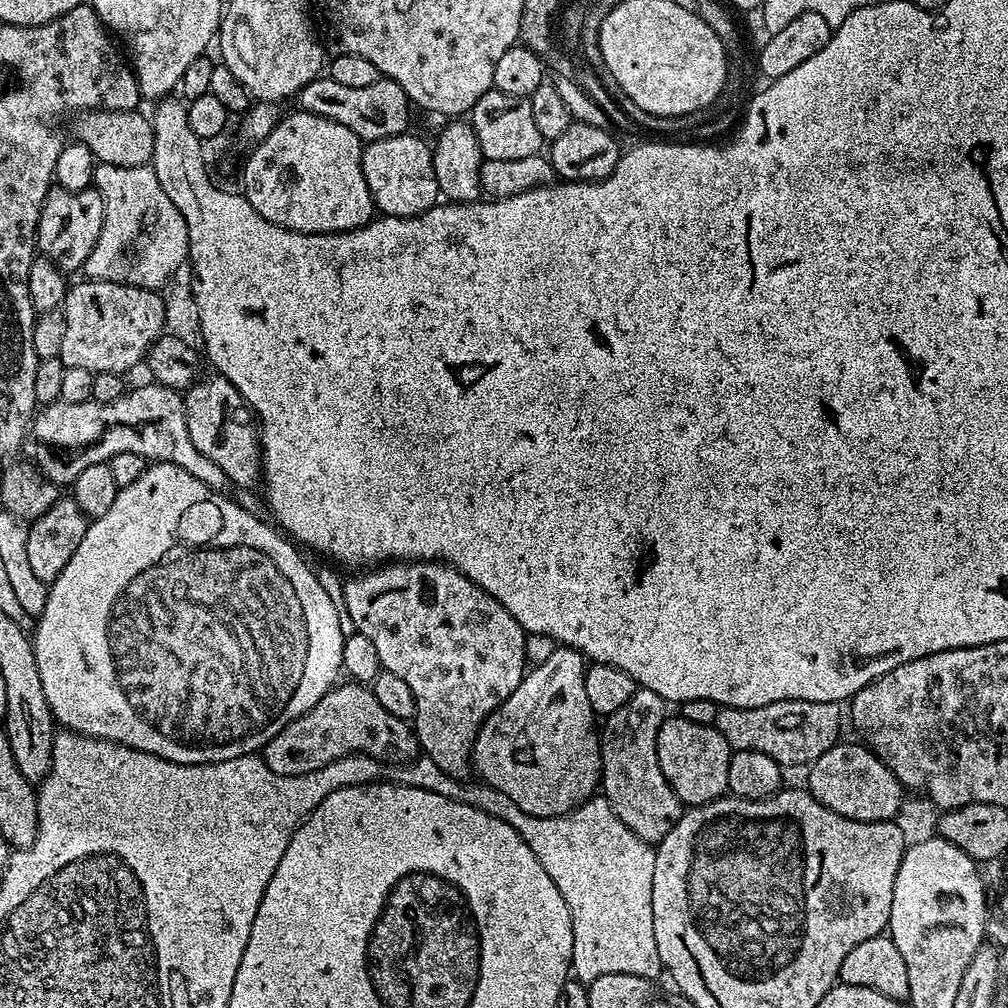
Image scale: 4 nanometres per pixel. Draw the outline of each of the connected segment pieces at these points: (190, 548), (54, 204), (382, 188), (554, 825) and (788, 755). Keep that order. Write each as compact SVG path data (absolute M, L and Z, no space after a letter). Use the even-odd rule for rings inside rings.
M170 462L149 463L142 478L138 478L138 482L119 489L113 504L110 505L110 510L106 510L106 514L95 517L89 523L86 538L82 538L82 546L78 546L78 550L74 550L74 558L70 558L70 562L66 562L66 570L62 570L62 574L48 588L45 609L35 621L36 632L34 631L32 636L32 649L34 650L34 658L38 662L38 678L42 678L42 690L46 690L46 702L50 706L53 717L65 729L79 732L82 736L94 736L97 740L112 740L115 744L125 744L134 750L142 750L146 754L154 754L158 758L166 758L170 762L213 764L219 760L238 758L263 749L268 740L274 738L274 734L278 734L278 730L282 730L294 718L306 714L306 710L315 706L342 676L342 646L346 635L345 629L340 629L342 612L337 601L330 594L326 594L326 590L322 590L322 584L318 582L313 565L308 565L300 557L301 549L287 535L281 534L267 519L265 520L259 520L254 513L247 512L240 504L235 504L228 494L216 492L210 486L206 486L206 482L198 482L198 478L194 478L194 474L186 474L186 470L182 466L174 466Z
M59 186L49 188L40 205L40 225L36 227L36 247L41 257L52 260L65 273L83 269L86 258L102 234L104 203L102 194L94 186L81 192L71 192Z
M413 134L369 140L363 145L362 174L370 186L377 213L385 216L421 216L441 199L438 178L434 178L433 149Z
M423 754L416 759L401 764L395 769L395 783L405 784L418 790L430 790L434 794L442 794L442 798L450 798L462 802L466 806L474 806L502 822L506 822L520 835L522 842L534 850L534 858L542 862L542 870L550 874L550 882L558 886L558 894L566 898L566 906L570 906L570 918L574 930L574 950L572 951L571 975L587 986L592 980L604 974L632 974L656 978L661 975L662 965L658 958L658 942L654 942L654 906L652 905L652 891L654 890L654 858L653 845L634 834L614 814L610 802L603 795L597 794L585 804L579 804L561 816L535 816L526 814L526 810L519 808L502 790L494 790L483 782L464 784L463 779L446 774L434 758Z
M805 700L770 702L770 706L757 708L721 707L717 711L714 727L735 751L758 750L758 754L770 754L770 758L781 766L810 766L841 739L840 708L839 703Z

